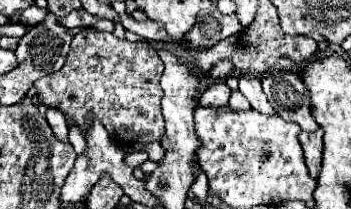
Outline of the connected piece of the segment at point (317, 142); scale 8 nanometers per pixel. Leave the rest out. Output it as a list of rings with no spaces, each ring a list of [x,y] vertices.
[[[317,129],[313,133],[301,131],[299,141],[301,141],[303,151],[305,151],[305,163],[309,167],[309,175],[313,179],[317,179],[319,169],[321,169],[321,155],[323,155],[323,131],[321,129]]]

